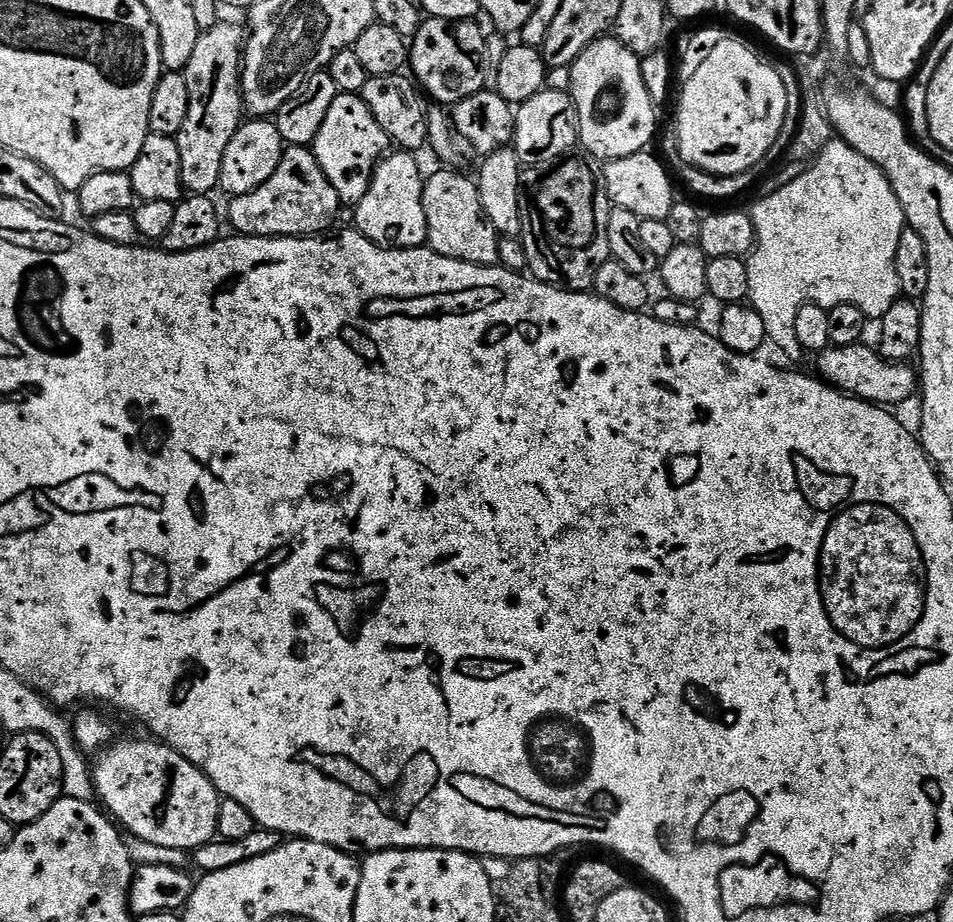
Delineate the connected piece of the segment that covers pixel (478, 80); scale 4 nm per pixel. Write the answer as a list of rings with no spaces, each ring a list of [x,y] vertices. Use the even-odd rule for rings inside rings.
[[[425,19],[411,37],[406,60],[412,64],[411,75],[422,89],[423,95],[437,100],[437,105],[451,106],[470,98],[470,94],[485,91],[484,36],[476,20]]]

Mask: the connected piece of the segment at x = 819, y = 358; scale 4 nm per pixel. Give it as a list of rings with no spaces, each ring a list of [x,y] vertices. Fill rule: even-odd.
[[[867,343],[851,344],[850,346],[831,346],[815,357],[816,368],[821,377],[831,387],[857,400],[867,400],[877,406],[893,406],[903,400],[913,399],[918,388],[918,372],[907,363],[892,363],[884,360],[875,347],[867,348]]]

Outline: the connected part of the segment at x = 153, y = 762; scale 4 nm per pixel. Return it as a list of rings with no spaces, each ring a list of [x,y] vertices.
[[[152,738],[147,739],[117,739],[95,757],[97,760],[94,760],[90,768],[92,787],[98,800],[100,796],[99,803],[106,809],[107,815],[125,833],[142,838],[146,842],[154,842],[154,846],[195,850],[217,839],[218,806],[222,797],[210,782],[208,775],[198,770],[198,766],[194,766],[186,758],[182,758],[182,754],[178,754],[167,744]]]

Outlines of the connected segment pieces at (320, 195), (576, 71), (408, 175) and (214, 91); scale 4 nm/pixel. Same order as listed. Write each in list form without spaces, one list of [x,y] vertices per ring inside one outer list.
[[[288,146],[284,149],[284,157],[278,162],[278,170],[262,182],[250,194],[231,197],[227,201],[226,220],[232,223],[231,231],[242,236],[314,236],[325,231],[324,228],[336,216],[336,207],[341,207],[342,201],[330,186],[330,182],[322,174],[315,154],[308,146]]]
[[[601,38],[582,50],[579,58],[570,65],[570,95],[576,108],[578,144],[581,149],[585,148],[583,151],[589,157],[597,156],[600,162],[621,160],[649,147],[656,132],[657,109],[642,82],[640,62],[641,57],[622,46],[620,40]]]
[[[396,150],[385,155],[372,171],[366,194],[354,206],[355,231],[361,232],[371,244],[379,244],[381,248],[425,247],[428,231],[426,214],[422,206],[424,180],[422,175],[420,176],[416,159],[413,153]]]
[[[217,22],[213,28],[201,31],[194,46],[194,54],[190,54],[190,62],[182,73],[189,94],[189,105],[186,106],[186,122],[182,122],[182,130],[174,137],[180,159],[180,186],[185,193],[207,196],[220,187],[222,158],[226,154],[226,146],[230,146],[230,138],[234,138],[242,123],[241,63],[242,32],[240,36],[234,25]]]

